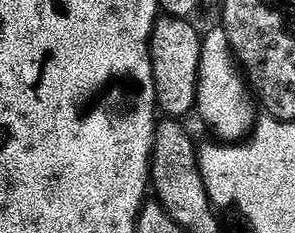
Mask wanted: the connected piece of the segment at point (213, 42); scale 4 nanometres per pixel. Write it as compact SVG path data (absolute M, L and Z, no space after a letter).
M217 25L214 31L206 30L201 40L196 114L201 114L202 121L218 135L214 135L218 140L241 141L254 130L259 118L259 111L256 110L258 108L251 88L233 53L233 46L224 26Z

